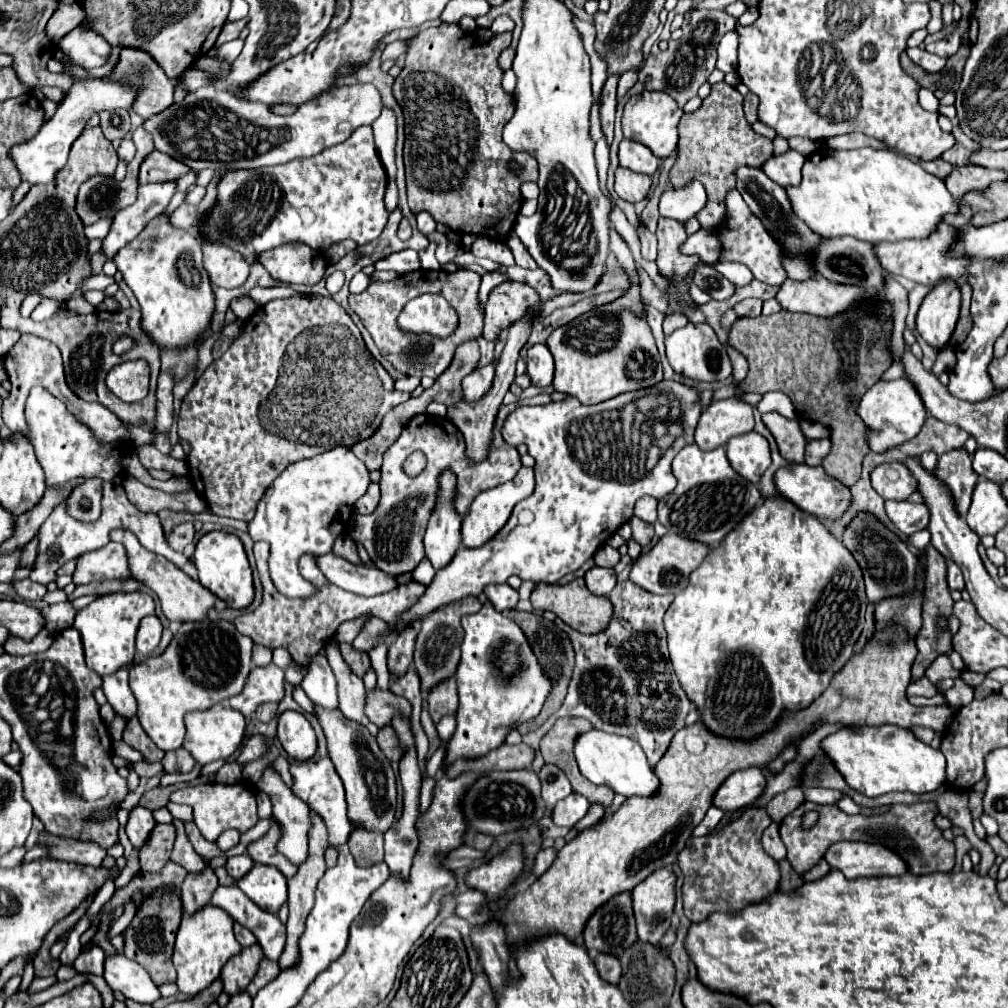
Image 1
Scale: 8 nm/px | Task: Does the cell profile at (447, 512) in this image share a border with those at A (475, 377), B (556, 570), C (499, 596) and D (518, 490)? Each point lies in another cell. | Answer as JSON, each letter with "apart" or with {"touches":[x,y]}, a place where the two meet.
{"A":"apart","B":{"touches":[451,560]},"C":"apart","D":{"touches":[460,530]}}

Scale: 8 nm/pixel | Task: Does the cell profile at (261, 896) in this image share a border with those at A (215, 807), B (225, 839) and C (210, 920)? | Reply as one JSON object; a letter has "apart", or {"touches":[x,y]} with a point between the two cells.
{"A":"apart","B":"apart","C":"apart"}

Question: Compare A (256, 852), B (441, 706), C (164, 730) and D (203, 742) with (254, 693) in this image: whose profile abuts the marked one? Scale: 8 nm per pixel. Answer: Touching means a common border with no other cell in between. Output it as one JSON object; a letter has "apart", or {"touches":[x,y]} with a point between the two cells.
{"A":"apart","B":"apart","C":{"touches":[243,687]},"D":{"touches":[235,710]}}

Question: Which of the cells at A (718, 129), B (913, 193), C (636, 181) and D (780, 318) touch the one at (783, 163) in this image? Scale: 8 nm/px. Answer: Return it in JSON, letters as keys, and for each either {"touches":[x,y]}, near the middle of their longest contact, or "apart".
{"A":{"touches":[766,162]},"B":{"touches":[801,176]},"C":"apart","D":"apart"}

